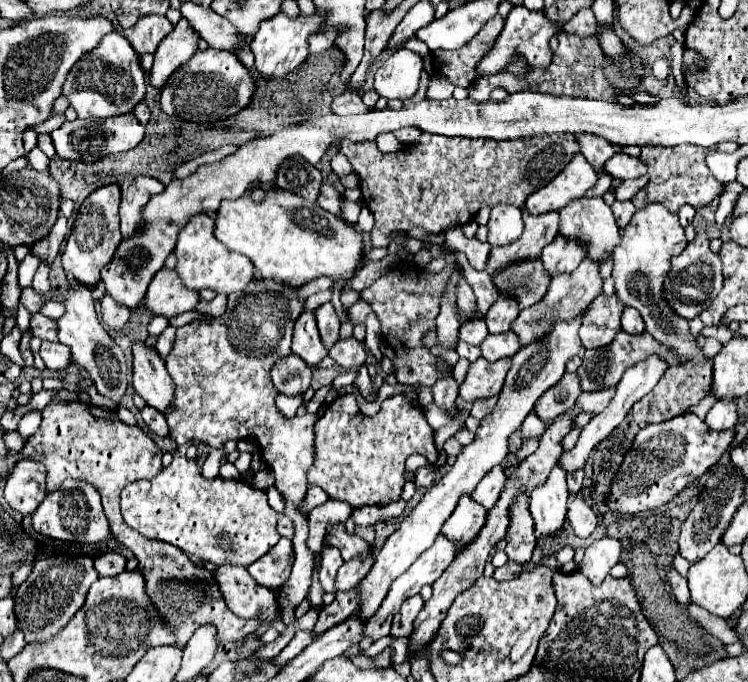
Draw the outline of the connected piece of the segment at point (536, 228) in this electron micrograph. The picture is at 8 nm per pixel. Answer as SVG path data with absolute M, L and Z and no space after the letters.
M523 211L525 231L523 235L505 245L505 247L493 247L487 261L487 273L499 273L513 261L521 261L525 257L539 257L541 249L549 245L557 231L559 231L559 213L543 213L543 215L529 215Z

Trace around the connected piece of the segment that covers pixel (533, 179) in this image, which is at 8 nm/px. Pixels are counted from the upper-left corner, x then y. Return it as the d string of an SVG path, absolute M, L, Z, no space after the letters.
M423 133L421 141L413 147L392 153L381 153L375 141L341 141L339 149L359 175L363 201L375 215L371 247L387 247L391 233L409 231L413 225L429 233L463 225L475 219L483 205L493 207L507 203L521 207L525 197L547 185L567 167L567 161L579 153L573 135L535 135L531 139L493 141L447 139Z

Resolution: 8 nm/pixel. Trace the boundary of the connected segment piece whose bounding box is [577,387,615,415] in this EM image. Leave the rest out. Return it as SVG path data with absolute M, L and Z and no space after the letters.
M615 387L603 389L603 391L593 391L593 393L581 393L577 405L583 411L589 411L589 413L597 415L597 413L601 413L605 409L605 405L609 405L613 395L615 395Z

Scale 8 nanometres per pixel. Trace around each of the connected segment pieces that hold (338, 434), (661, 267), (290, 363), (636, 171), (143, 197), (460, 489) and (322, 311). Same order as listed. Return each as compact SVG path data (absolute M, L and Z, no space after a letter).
M339 395L315 423L315 463L307 479L309 485L319 485L331 499L345 501L351 507L391 503L403 491L405 461L413 453L427 457L429 463L439 457L433 429L419 405L407 401L405 395L393 395L381 403L377 415L367 417L359 411L355 395Z
M647 205L647 209L639 209L629 225L623 229L621 243L615 247L613 253L613 279L615 279L615 293L627 305L635 307L643 321L645 331L655 337L661 345L665 345L681 363L703 363L709 357L697 345L697 337L689 331L689 321L671 313L663 297L663 281L671 271L671 257L679 255L687 247L683 227L679 225L677 215L669 213L663 205Z
M297 355L279 359L271 371L271 377L275 389L283 395L299 395L311 385L311 369Z
M615 153L607 163L605 163L605 171L615 177L617 181L625 181L625 179L637 179L643 177L647 173L647 165L643 165L641 159L629 157L625 153Z
M153 177L135 179L131 187L127 187L127 183L125 185L121 183L119 217L121 217L121 235L125 239L133 237L143 227L143 219L141 219L143 205L147 205L151 195L157 195L163 189L165 189L165 185Z
M581 313L581 317L575 317L571 321L557 321L553 325L551 333L547 333L547 337L543 337L543 341L533 341L531 345L521 347L519 353L515 353L513 367L507 373L505 385L499 393L499 401L497 401L493 413L487 415L485 419L481 419L481 427L475 433L475 441L471 445L463 447L463 451L461 451L461 455L457 455L457 461L451 467L451 471L445 473L437 483L433 483L427 489L427 493L421 497L421 501L415 505L415 509L401 521L399 529L387 537L385 545L381 547L381 551L375 557L373 569L361 581L363 597L361 597L359 615L363 617L363 621L367 621L379 609L381 601L385 599L385 595L391 587L391 581L395 581L401 573L405 573L405 569L411 567L411 563L423 551L427 551L427 547L435 541L441 525L451 517L459 497L471 495L473 489L477 487L477 483L483 479L483 475L505 459L505 455L509 453L507 451L509 435L521 427L523 419L533 411L535 401L563 377L565 365L579 353L581 341L579 341L577 331L579 331L583 317L585 315Z
M325 303L317 307L313 313L317 317L317 327L319 327L323 345L329 349L339 339L339 317L335 313L335 307L333 303Z

